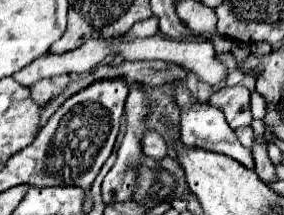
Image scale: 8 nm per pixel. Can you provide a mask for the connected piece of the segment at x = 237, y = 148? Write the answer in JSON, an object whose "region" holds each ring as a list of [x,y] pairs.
{"region":[[[180,82],[172,86],[172,98],[174,98],[176,106],[180,108],[180,134],[182,134],[182,142],[186,146],[218,152],[218,154],[224,154],[224,156],[230,156],[230,158],[238,160],[240,164],[244,164],[250,170],[254,168],[252,152],[238,142],[234,130],[230,130],[222,110],[218,110],[218,108],[214,108],[210,104],[198,104],[198,100],[190,94],[190,90],[184,84],[180,84]]]}

